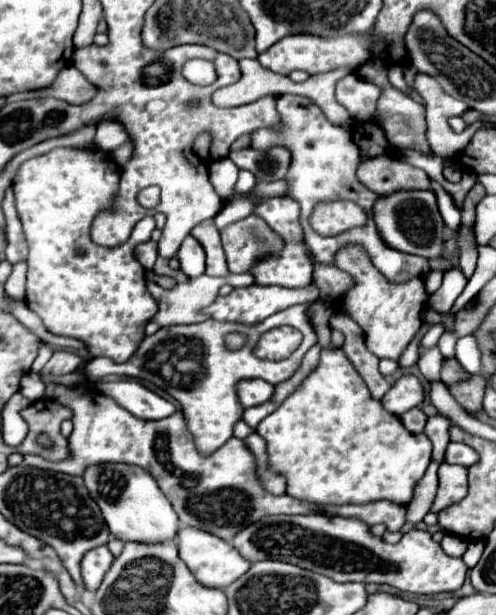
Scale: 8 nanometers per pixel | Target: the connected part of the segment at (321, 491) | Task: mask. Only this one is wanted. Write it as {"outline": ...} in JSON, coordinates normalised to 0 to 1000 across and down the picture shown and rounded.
{"outline":[[[651,567],[643,593],[627,610],[558,668],[538,675],[514,701],[538,720],[542,763],[579,779],[579,805],[631,821],[736,821],[772,811],[800,821],[825,821],[837,789],[869,753],[865,711],[857,704],[821,701],[800,675],[784,672],[768,652],[748,646],[736,620],[692,567]]]}

